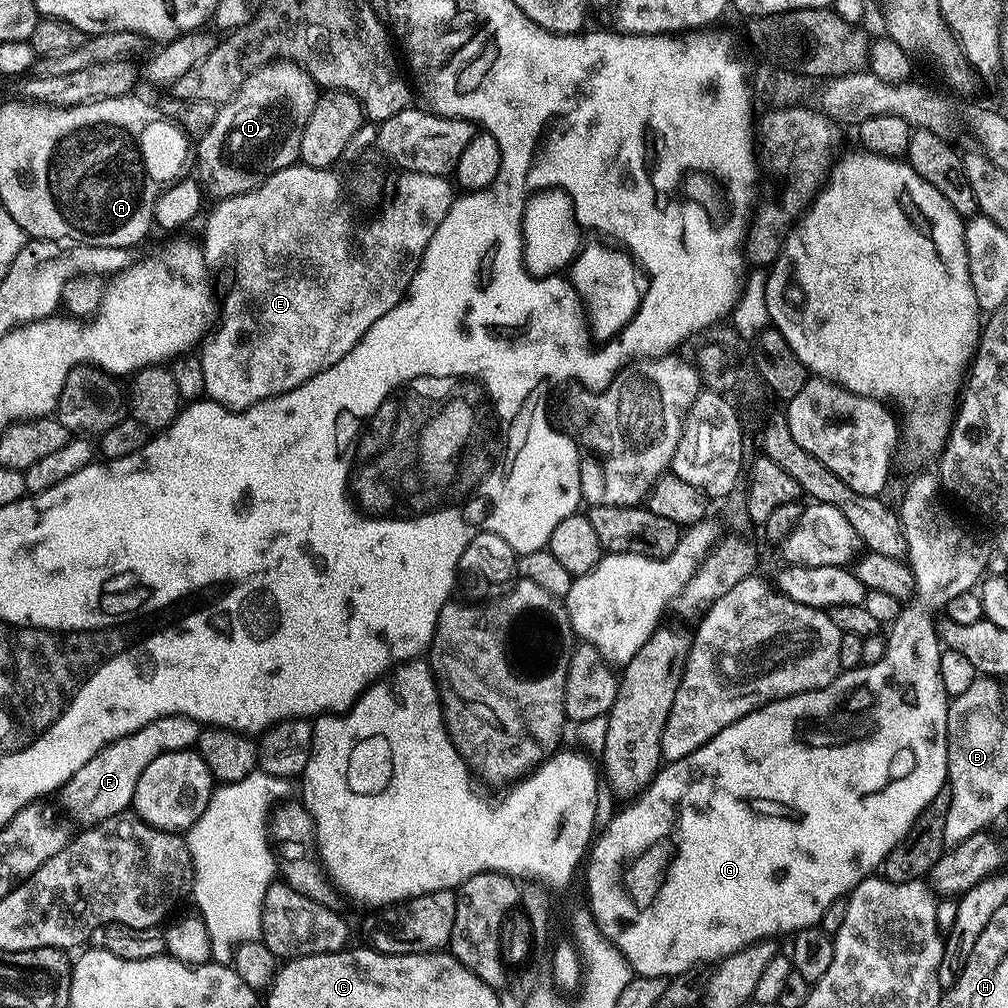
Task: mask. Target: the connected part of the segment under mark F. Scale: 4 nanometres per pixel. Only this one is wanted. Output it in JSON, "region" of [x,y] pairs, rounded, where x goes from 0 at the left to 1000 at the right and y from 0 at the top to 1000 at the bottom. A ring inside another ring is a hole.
{"region":[[[188,710],[157,712],[153,716],[141,720],[141,724],[133,724],[133,728],[117,732],[111,738],[106,738],[97,748],[93,748],[93,752],[89,752],[89,756],[85,756],[85,760],[81,760],[81,764],[77,764],[77,768],[73,768],[67,773],[67,777],[62,783],[63,789],[67,789],[68,796],[75,798],[77,809],[87,810],[91,806],[90,813],[92,814],[104,813],[110,810],[126,807],[133,792],[137,772],[141,772],[141,764],[145,764],[145,760],[149,760],[149,756],[153,756],[153,752],[157,752],[161,748],[189,743],[197,735],[199,725],[198,715],[189,714]]]}

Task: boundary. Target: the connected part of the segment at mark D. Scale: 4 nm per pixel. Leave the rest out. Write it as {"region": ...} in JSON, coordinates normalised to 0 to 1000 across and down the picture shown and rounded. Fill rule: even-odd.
{"region":[[[271,62],[258,67],[240,81],[234,94],[224,103],[217,104],[212,125],[208,125],[205,133],[197,136],[192,147],[192,163],[198,170],[196,182],[203,191],[214,194],[215,199],[223,198],[236,192],[244,192],[257,187],[258,182],[268,173],[280,169],[284,165],[295,162],[300,141],[300,129],[312,113],[312,105],[315,98],[315,85],[296,63],[289,62]]]}

